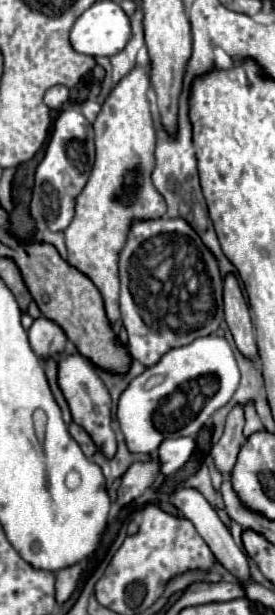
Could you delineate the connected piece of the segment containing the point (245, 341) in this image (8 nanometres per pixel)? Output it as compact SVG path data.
M227 274L223 280L223 306L225 306L225 322L233 334L237 348L247 356L257 356L257 346L253 338L253 326L249 320L249 308L239 288L235 274Z

